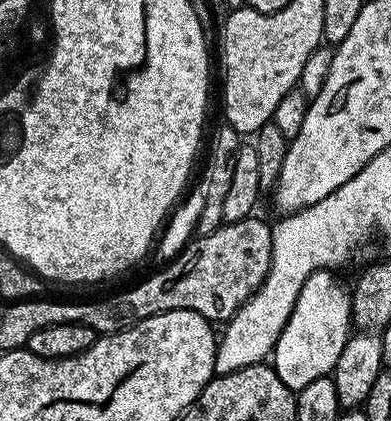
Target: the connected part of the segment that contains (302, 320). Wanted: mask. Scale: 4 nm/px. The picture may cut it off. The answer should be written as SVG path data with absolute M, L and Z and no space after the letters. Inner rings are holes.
M328 269L309 276L305 285L301 285L301 293L281 337L277 337L273 366L277 377L285 381L290 391L297 393L305 389L309 381L328 378L335 370L337 357L341 357L341 349L345 349L353 334L351 291L348 284L346 287L335 275L338 274Z

